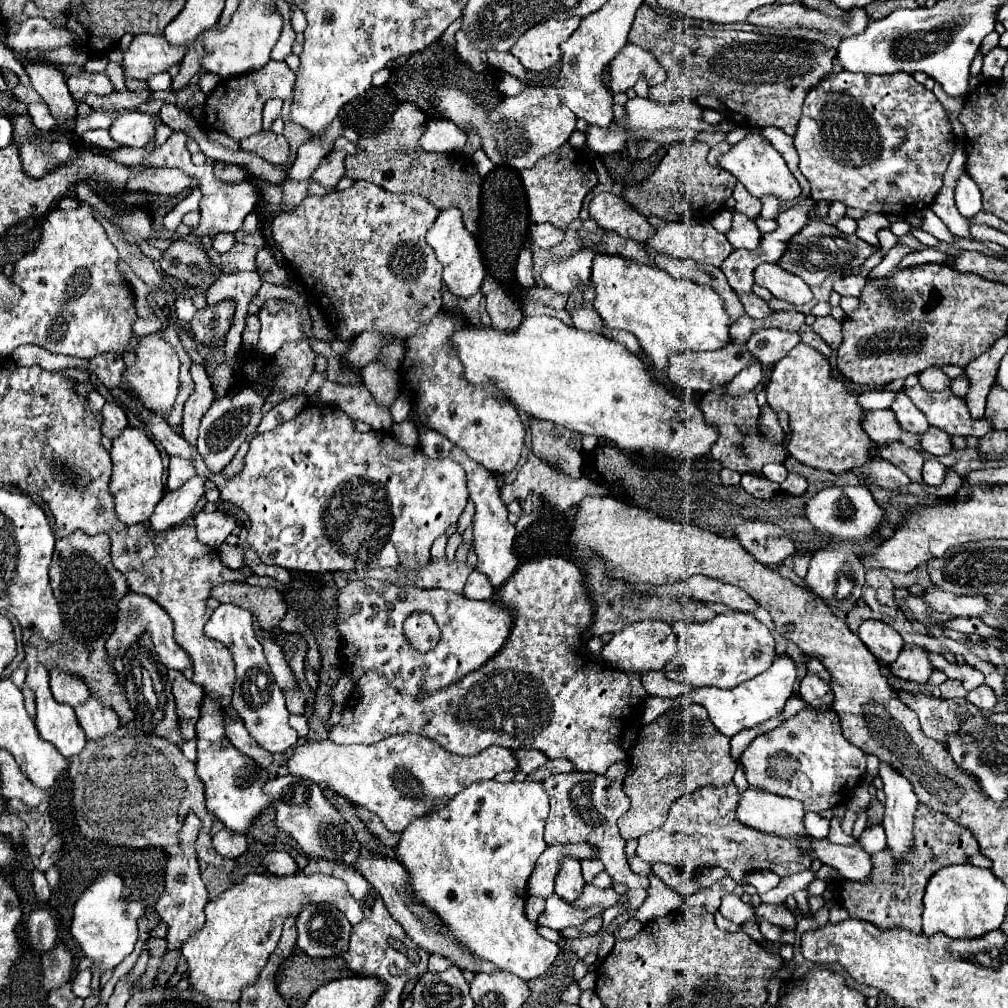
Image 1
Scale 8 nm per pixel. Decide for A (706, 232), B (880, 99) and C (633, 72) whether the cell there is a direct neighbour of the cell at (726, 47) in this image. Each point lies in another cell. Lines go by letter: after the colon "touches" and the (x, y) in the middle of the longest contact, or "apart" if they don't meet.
A: apart
B: touches (803, 103)
C: touches (655, 59)

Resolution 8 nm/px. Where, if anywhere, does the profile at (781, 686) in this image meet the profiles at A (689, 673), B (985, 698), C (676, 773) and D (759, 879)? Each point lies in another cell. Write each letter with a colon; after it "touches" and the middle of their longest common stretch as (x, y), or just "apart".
A: touches (738, 683)
B: apart
C: touches (709, 719)
D: apart

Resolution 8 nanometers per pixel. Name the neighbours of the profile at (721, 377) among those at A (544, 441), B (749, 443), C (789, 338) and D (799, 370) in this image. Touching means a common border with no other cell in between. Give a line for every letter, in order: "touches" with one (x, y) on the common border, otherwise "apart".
A: apart
B: touches (712, 387)
C: touches (752, 353)
D: apart

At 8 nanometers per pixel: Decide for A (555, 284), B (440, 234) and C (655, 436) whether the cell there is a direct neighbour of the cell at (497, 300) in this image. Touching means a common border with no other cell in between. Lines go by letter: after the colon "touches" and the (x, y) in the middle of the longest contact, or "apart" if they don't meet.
A: apart
B: touches (482, 281)
C: touches (507, 329)

